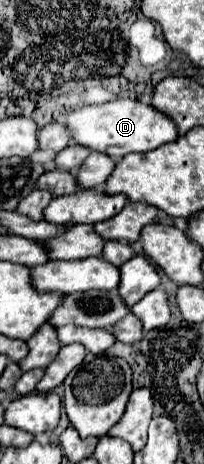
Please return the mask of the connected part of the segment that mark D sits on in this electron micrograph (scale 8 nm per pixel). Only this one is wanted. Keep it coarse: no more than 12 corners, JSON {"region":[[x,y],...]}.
{"region":[[132,97],[76,109],[76,143],[122,159],[178,137],[168,115]]}

